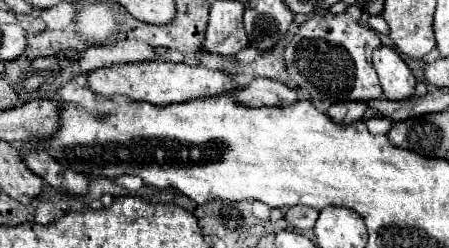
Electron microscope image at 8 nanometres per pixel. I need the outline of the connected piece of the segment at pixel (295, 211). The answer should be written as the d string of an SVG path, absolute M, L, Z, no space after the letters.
M297 205L297 207L289 207L289 209L287 209L285 219L287 219L293 227L297 227L297 229L301 229L301 231L309 231L309 229L315 225L317 215L319 215L317 209Z

